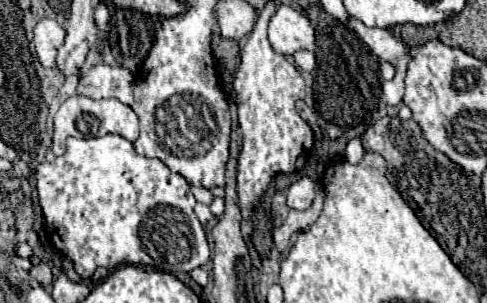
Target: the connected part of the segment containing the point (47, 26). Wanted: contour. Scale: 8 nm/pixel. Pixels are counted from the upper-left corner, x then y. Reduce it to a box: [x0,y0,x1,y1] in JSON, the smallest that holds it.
[35,19,67,67]

